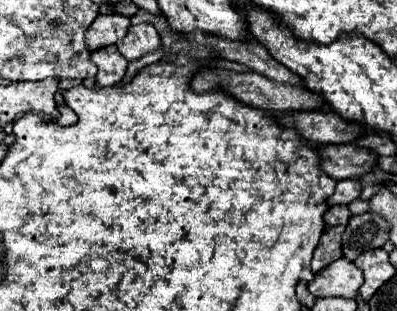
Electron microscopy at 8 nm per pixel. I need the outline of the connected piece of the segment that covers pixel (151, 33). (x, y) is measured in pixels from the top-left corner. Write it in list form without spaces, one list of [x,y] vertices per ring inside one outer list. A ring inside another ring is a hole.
[[[137,24],[137,26],[131,26],[127,36],[123,40],[119,40],[115,46],[127,60],[135,60],[135,58],[141,58],[147,52],[155,50],[159,46],[159,42],[161,40],[159,40],[159,34],[153,24]]]

